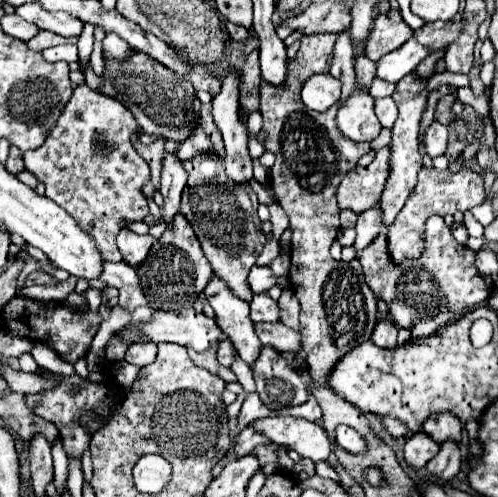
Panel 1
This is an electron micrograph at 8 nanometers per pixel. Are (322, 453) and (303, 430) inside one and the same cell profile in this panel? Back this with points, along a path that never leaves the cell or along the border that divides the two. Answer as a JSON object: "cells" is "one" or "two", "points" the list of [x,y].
{"cells":"one","points":[[310,443]]}

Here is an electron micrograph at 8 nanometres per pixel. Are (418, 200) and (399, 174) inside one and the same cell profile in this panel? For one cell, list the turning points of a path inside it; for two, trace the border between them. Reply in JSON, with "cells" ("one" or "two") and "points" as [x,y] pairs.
{"cells":"two","points":[[386,230],[393,224],[396,216],[404,207],[408,196],[412,194],[417,184],[418,174],[423,167]]}

